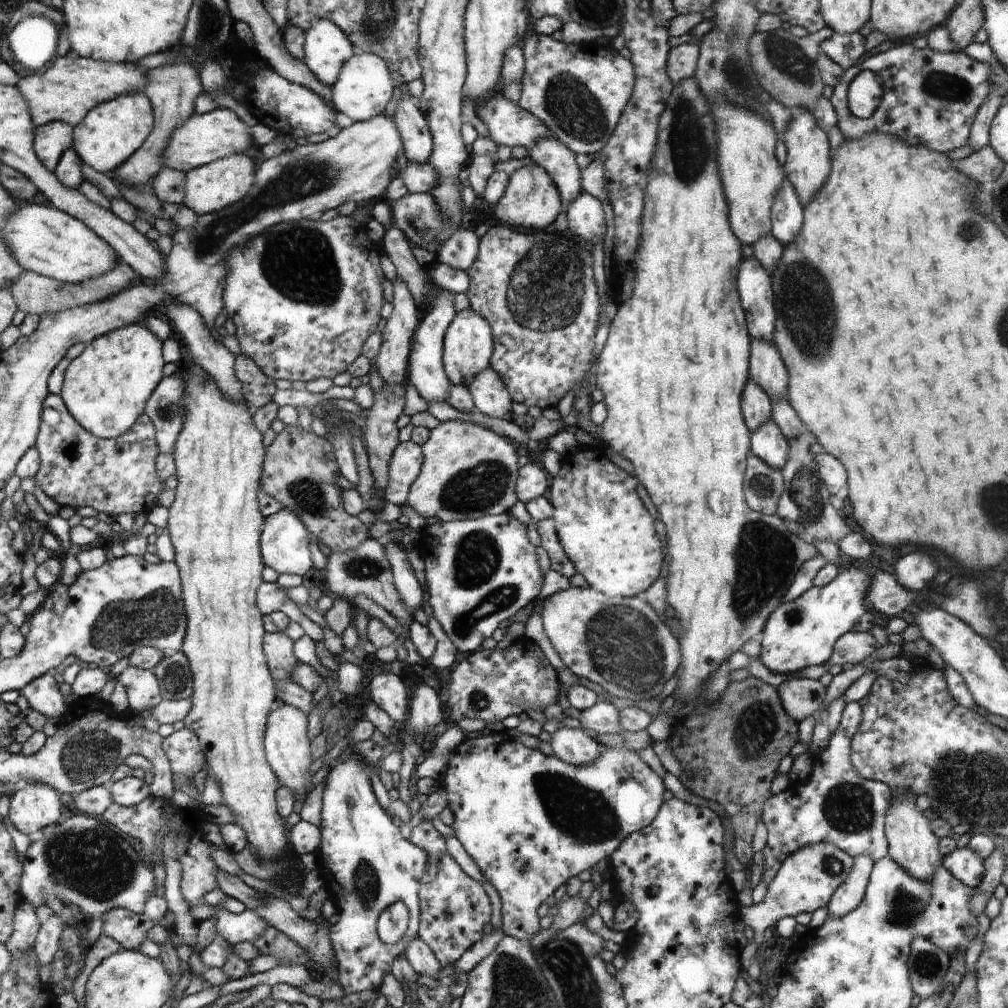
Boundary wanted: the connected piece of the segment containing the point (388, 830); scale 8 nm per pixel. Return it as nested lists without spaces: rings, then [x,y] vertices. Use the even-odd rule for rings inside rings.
[[[354,751],[344,753],[336,760],[325,776],[325,786],[322,794],[322,820],[319,846],[320,868],[326,868],[330,874],[330,883],[334,886],[334,901],[337,914],[329,926],[329,939],[333,946],[333,954],[338,975],[338,982],[343,988],[344,995],[376,989],[381,986],[384,976],[391,970],[392,961],[405,956],[410,942],[417,938],[421,922],[421,878],[425,876],[429,856],[425,850],[418,848],[408,840],[404,840],[398,832],[398,826],[392,824],[372,789],[368,775],[368,762]],[[394,902],[404,902],[409,910],[409,923],[400,941],[395,944],[380,942],[376,934],[376,920],[384,908]]]

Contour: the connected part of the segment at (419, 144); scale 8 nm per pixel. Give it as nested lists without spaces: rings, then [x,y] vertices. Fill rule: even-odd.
[[[410,95],[403,98],[393,117],[404,143],[403,153],[410,163],[417,165],[428,163],[434,143],[425,116],[414,106],[411,98]]]

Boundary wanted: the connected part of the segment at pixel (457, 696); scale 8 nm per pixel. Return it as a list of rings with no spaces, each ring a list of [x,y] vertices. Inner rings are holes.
[[[526,636],[515,642],[505,649],[482,649],[459,657],[449,683],[446,706],[452,714],[447,724],[456,724],[461,718],[482,718],[488,724],[502,722],[508,716],[520,716],[528,710],[545,711],[566,694],[567,688],[540,646]]]

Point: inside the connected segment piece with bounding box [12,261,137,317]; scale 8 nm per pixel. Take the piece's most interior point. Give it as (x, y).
(37, 294)

